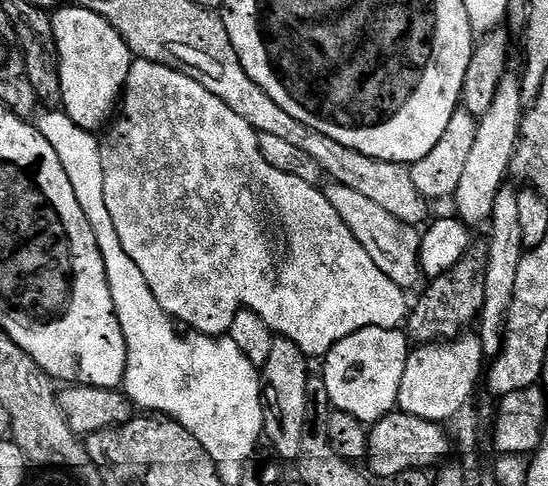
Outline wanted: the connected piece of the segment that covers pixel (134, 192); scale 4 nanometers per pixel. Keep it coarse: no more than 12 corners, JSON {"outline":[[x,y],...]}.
{"outline":[[135,59],[104,202],[156,302],[322,358],[407,293],[200,82]]}

